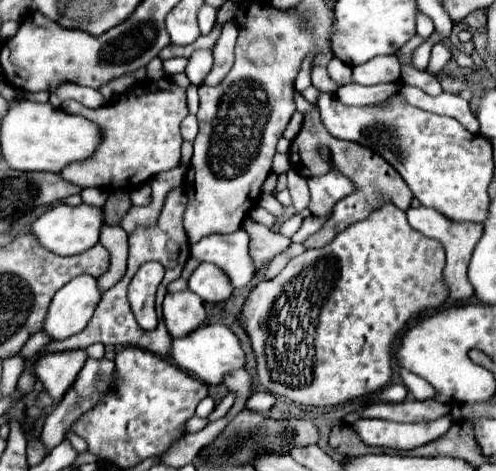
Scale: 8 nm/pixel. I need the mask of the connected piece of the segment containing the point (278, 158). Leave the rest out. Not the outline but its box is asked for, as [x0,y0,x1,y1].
[272,153,291,175]

